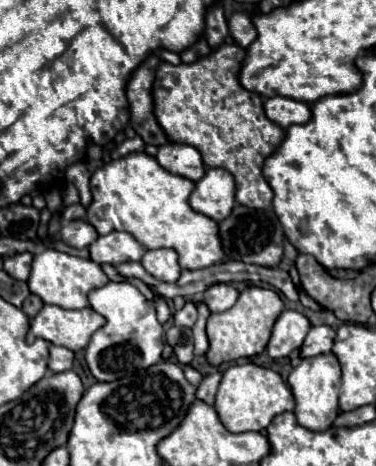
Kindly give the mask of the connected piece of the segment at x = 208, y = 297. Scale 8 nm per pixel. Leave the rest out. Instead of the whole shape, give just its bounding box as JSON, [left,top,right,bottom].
[205,283,239,313]

